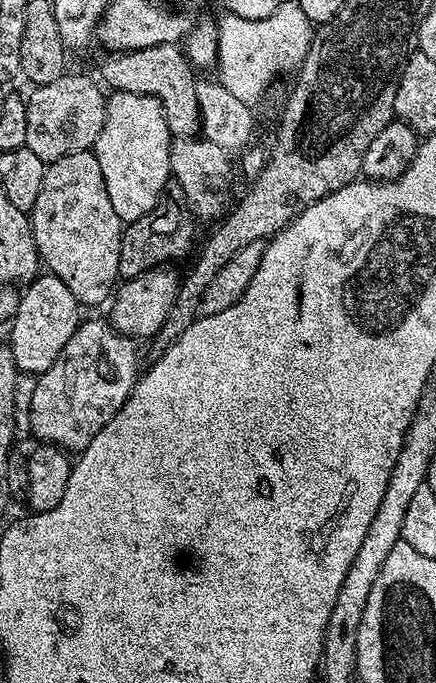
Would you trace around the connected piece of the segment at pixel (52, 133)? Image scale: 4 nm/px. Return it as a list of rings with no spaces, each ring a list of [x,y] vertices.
[[[65,74],[54,82],[35,85],[31,89],[32,93],[27,93],[26,96],[26,142],[24,147],[34,150],[34,154],[38,154],[38,158],[42,158],[45,162],[66,158],[66,154],[95,149],[96,139],[98,134],[102,134],[102,126],[106,118],[106,92],[99,83],[97,84],[88,76]]]

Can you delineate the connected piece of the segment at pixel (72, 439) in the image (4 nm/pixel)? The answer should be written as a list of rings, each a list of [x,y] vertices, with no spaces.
[[[85,319],[78,325],[54,366],[36,376],[34,398],[30,398],[31,435],[37,436],[37,441],[55,444],[72,454],[90,446],[94,434],[118,414],[136,385],[141,371],[136,344],[133,337],[123,336],[107,319]]]

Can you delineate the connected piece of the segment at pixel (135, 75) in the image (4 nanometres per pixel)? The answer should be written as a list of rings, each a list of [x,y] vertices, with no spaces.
[[[175,44],[150,46],[146,50],[108,54],[101,66],[103,83],[117,92],[138,92],[145,96],[156,96],[162,102],[166,124],[173,137],[196,136],[201,131],[200,107],[198,106],[197,73],[183,47]]]

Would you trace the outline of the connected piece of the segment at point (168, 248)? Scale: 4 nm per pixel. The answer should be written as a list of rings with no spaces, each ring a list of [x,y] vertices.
[[[171,178],[168,179],[164,192],[160,195],[160,201],[146,215],[123,229],[118,254],[120,276],[124,278],[137,276],[139,272],[158,268],[169,262],[176,262],[172,260],[186,255],[188,251],[191,253],[196,227],[198,227],[197,221],[188,208],[188,203],[178,182]]]

